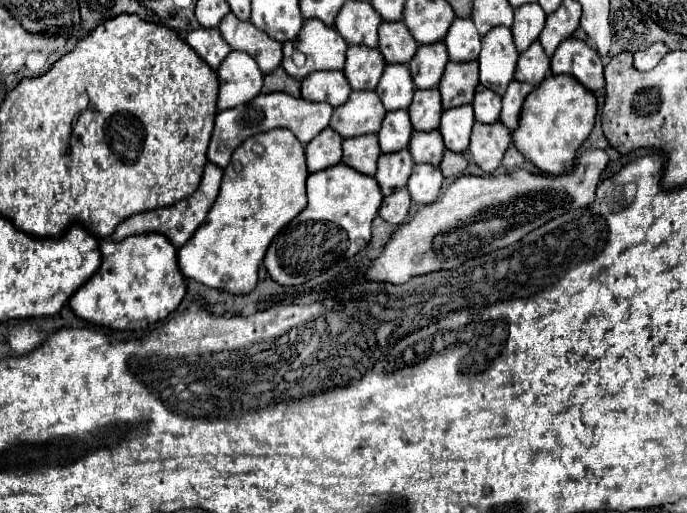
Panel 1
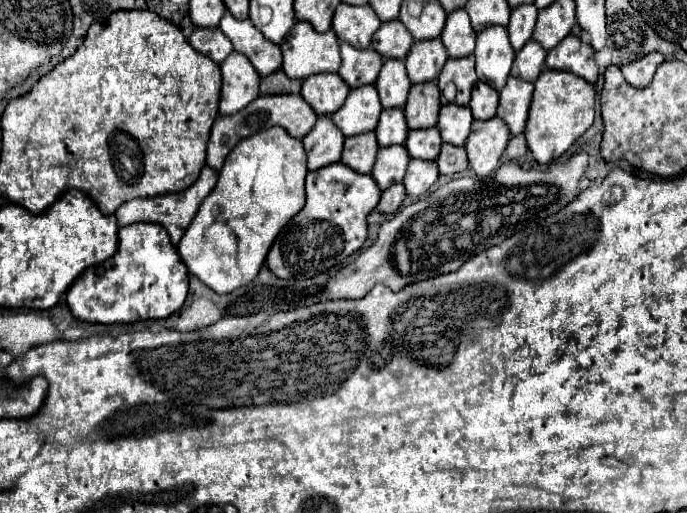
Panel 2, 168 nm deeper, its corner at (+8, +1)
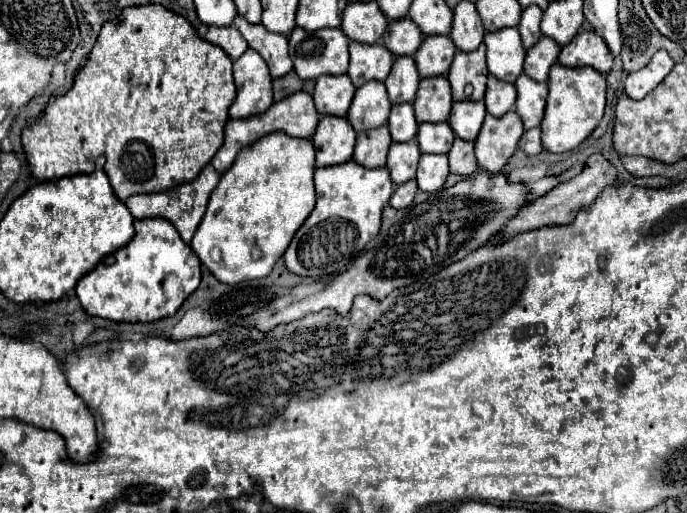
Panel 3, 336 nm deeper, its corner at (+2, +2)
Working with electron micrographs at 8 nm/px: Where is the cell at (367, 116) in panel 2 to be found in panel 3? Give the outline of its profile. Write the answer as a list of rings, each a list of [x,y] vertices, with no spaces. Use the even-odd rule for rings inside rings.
[[[368,81],[356,91],[346,119],[356,131],[370,131],[388,121],[390,107],[384,83]]]

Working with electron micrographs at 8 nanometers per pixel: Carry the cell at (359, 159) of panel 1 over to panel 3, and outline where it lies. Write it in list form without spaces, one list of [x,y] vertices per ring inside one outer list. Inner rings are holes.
[[[386,125],[376,127],[372,131],[358,133],[352,159],[356,163],[360,163],[362,167],[368,167],[368,169],[384,167],[390,145],[392,145],[392,139],[390,139],[390,133],[388,133]]]

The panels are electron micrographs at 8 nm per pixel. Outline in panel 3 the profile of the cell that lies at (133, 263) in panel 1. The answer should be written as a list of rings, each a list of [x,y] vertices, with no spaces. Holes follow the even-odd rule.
[[[138,219],[134,227],[134,239],[124,249],[104,257],[76,285],[76,295],[92,317],[126,323],[158,321],[174,315],[200,285],[200,261],[168,219]]]

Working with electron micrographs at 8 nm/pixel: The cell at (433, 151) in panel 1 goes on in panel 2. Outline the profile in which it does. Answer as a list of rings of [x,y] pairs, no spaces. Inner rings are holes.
[[[438,128],[430,130],[410,130],[406,148],[412,158],[422,158],[422,160],[436,160],[440,154],[442,138],[438,134]]]

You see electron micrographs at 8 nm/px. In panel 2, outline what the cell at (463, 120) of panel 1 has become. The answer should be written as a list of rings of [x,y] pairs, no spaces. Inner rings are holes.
[[[458,104],[442,106],[438,120],[438,130],[442,134],[442,140],[454,146],[462,146],[470,134],[472,120],[474,118],[468,106],[458,106]]]

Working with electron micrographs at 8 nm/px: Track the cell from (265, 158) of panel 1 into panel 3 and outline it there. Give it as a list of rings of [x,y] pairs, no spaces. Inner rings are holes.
[[[272,133],[244,147],[212,191],[206,215],[192,237],[190,247],[200,263],[228,285],[266,277],[314,209],[314,169],[310,139]]]

